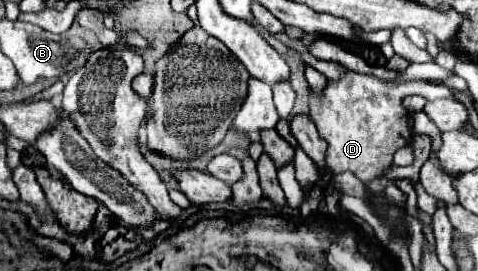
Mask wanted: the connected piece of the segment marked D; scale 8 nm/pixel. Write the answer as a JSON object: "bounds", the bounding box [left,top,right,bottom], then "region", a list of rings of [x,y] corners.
{"bounds":[310,71,456,181],"region":[[[348,71],[340,81],[328,81],[328,87],[324,89],[322,97],[310,93],[310,119],[316,123],[320,137],[328,143],[326,151],[326,165],[332,173],[342,173],[350,171],[354,173],[360,181],[370,181],[374,177],[380,177],[386,173],[392,165],[392,157],[400,147],[406,147],[412,139],[412,129],[410,129],[410,119],[406,109],[402,107],[402,99],[406,95],[434,95],[434,97],[452,97],[456,99],[454,91],[448,87],[440,85],[430,85],[424,81],[416,83],[406,83],[406,85],[394,85],[390,81],[382,81],[372,75],[358,75]]]}

